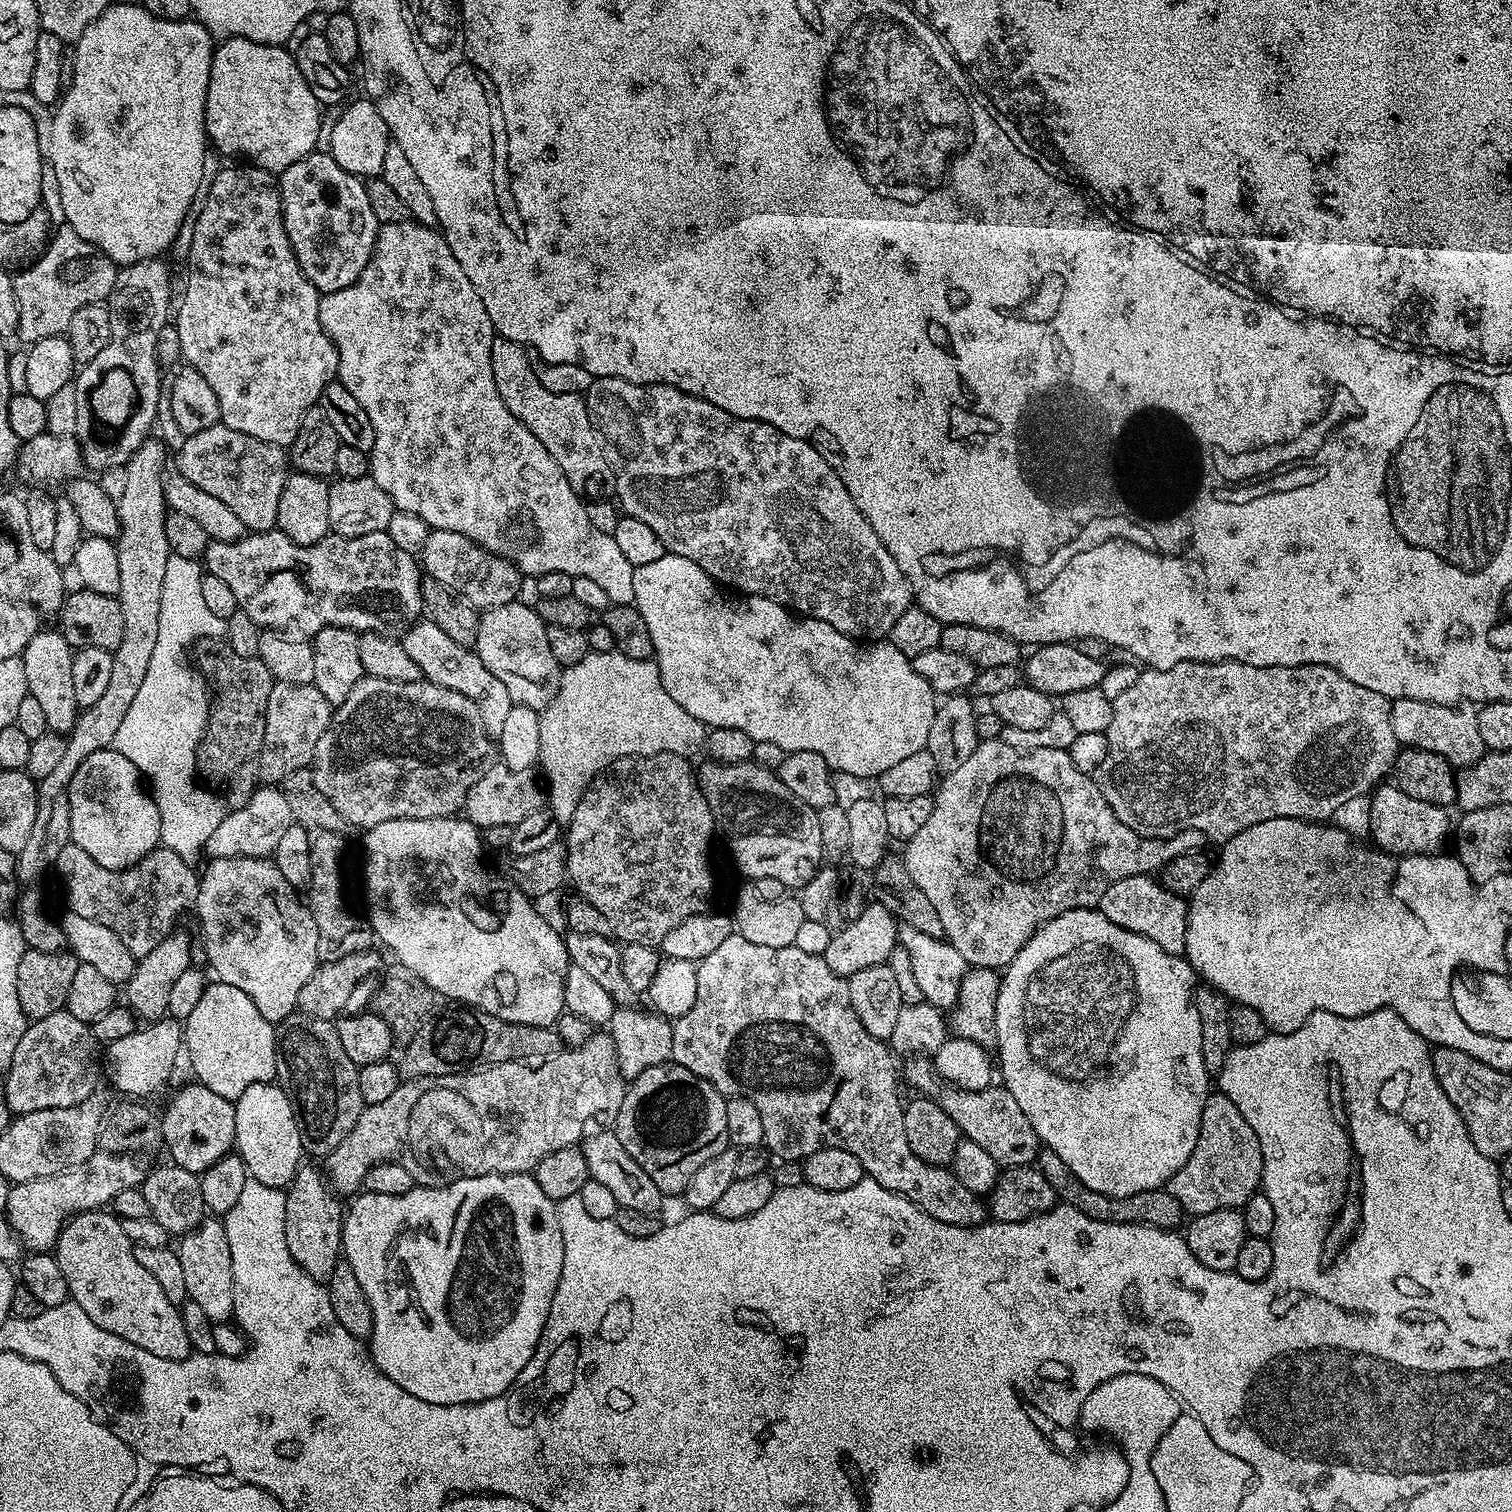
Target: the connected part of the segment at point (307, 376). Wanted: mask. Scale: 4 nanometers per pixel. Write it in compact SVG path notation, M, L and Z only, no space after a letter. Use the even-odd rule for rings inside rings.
M257 166L250 168L221 167L215 176L211 177L207 185L208 197L199 205L192 224L192 236L188 240L188 281L184 284L184 297L180 300L180 313L175 313L174 323L178 330L181 342L181 354L187 367L196 368L218 397L218 410L220 423L225 424L230 430L238 430L242 434L250 434L250 438L258 438L262 442L270 442L281 446L290 446L294 437L298 435L298 426L302 426L302 414L310 410L319 401L324 387L328 381L337 379L338 350L332 345L332 340L324 333L324 327L318 318L318 306L321 293L317 292L314 285L304 276L300 263L296 260L294 250L290 246L290 238L284 229L284 213L280 210L280 189L278 180L271 171Z

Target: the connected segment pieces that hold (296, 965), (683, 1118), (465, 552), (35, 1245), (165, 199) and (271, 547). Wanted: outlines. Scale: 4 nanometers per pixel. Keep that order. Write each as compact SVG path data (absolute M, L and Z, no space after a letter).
M235 856L234 858L218 858L217 860L209 859L208 865L199 873L200 889L198 896L195 898L194 907L200 915L200 928L204 931L204 952L208 955L208 964L217 972L218 980L222 983L228 983L230 986L236 986L243 993L248 994L253 1000L254 1005L258 1008L262 1017L269 1020L273 1025L279 1025L287 1021L289 1017L297 1011L301 996L304 995L306 982L310 982L310 974L318 967L316 955L318 954L318 926L314 926L312 913L302 903L298 897L297 889L282 878L282 870L271 860L262 856Z
M669 1062L650 1066L650 1070L642 1070L642 1074L627 1085L622 1106L614 1121L614 1131L618 1142L626 1146L626 1154L630 1154L630 1158L634 1158L634 1162L638 1162L638 1166L650 1174L654 1186L658 1186L662 1194L684 1194L698 1170L729 1147L726 1096L706 1082L706 1078L698 1078L698 1074L686 1070L686 1066L681 1064Z
M437 528L429 531L426 542L420 547L418 560L431 579L459 592L481 610L513 603L519 597L516 595L520 592L522 581L520 569L512 561L496 556L454 530Z
M98 1150L82 1166L74 1166L53 1176L43 1176L12 1184L8 1190L3 1215L8 1225L15 1230L25 1249L46 1252L56 1247L60 1231L79 1212L103 1209L115 1201L122 1190L140 1188L146 1175L146 1168L139 1164L132 1154Z
M109 3L90 26L80 35L74 44L74 74L72 83L67 85L55 105L53 118L53 141L50 142L50 160L54 166L54 174L58 174L58 186L62 194L62 206L67 227L76 231L86 242L95 246L97 252L108 257L117 266L137 264L143 260L159 257L175 245L181 235L180 227L189 219L194 205L197 203L196 191L205 183L204 162L209 155L210 143L205 131L205 114L207 108L207 88L210 86L211 62L214 49L214 37L199 20L166 20L163 15L148 13L139 3Z
M273 530L271 532L254 532L245 534L241 536L239 540L231 540L230 542L222 542L221 540L211 541L208 549L204 551L202 564L206 569L207 575L222 578L222 582L226 582L226 586L230 586L230 591L234 593L236 606L239 611L250 614L252 621L260 625L261 629L271 630L281 634L303 634L305 637L311 638L315 636L317 632L329 626L350 628L357 633L379 632L381 630L392 630L388 628L396 628L399 624L411 626L417 623L426 612L421 565L418 563L417 557L413 555L413 553L402 550L398 546L394 546L394 542L390 542L387 531L375 532L374 534L362 534L358 538L350 538L349 540L346 539L345 536L329 534L325 536L323 540L319 540L317 544L311 544L305 548L300 544L296 544L290 538L286 538L286 534L282 534L278 530Z

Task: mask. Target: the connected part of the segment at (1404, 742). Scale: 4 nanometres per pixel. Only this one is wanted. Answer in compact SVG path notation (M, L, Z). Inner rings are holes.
M1392 700L1390 726L1394 726L1394 738L1404 748L1421 748L1424 752L1438 754L1446 758L1446 762L1456 770L1463 770L1478 762L1486 751L1482 738L1478 735L1476 712L1464 706Z

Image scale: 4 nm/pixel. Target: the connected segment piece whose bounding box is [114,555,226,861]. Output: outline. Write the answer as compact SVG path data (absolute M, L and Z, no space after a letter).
M169 555L168 573L162 582L162 611L158 613L158 642L155 644L154 654L150 658L150 667L146 670L146 679L142 681L138 694L134 694L134 702L130 706L130 710L126 710L126 718L122 718L122 726L118 726L114 747L122 754L126 754L126 758L130 758L130 762L134 762L134 766L150 785L151 791L155 795L162 822L161 845L187 861L191 861L192 856L199 857L203 853L210 834L214 834L218 822L222 822L226 808L225 805L220 805L220 800L214 793L207 792L207 790L212 790L205 787L198 779L196 751L204 736L204 728L208 725L210 693L208 685L204 683L204 677L200 675L199 671L190 666L184 668L184 656L186 660L186 646L195 644L200 637L223 637L225 632L226 622L222 618L216 617L202 599L201 565L190 558Z

